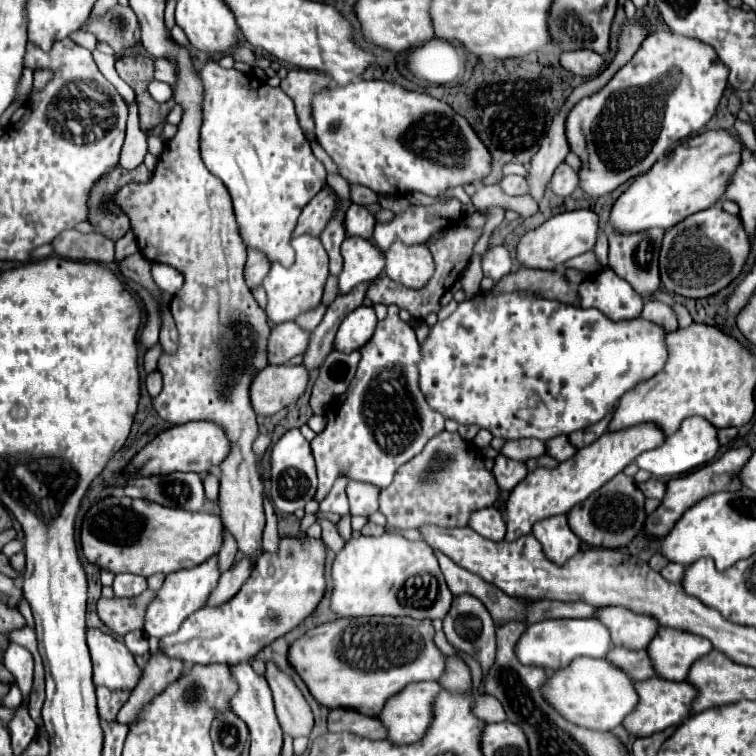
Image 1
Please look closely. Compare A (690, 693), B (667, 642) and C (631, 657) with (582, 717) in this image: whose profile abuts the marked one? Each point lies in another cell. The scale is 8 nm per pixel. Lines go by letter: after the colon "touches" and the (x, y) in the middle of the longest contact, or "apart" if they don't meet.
A: touches (635, 706)
B: apart
C: touches (621, 668)

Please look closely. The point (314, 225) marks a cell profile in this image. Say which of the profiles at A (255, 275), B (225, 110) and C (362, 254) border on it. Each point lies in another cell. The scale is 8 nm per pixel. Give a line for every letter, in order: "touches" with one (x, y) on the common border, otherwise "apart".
A: apart
B: touches (303, 208)
C: apart

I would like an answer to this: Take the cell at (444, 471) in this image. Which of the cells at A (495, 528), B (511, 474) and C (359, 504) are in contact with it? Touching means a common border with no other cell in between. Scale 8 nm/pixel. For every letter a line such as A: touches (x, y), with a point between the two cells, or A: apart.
A: touches (478, 509)
B: touches (495, 481)
C: touches (378, 499)

